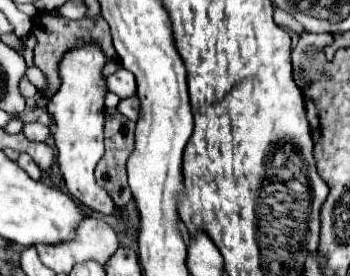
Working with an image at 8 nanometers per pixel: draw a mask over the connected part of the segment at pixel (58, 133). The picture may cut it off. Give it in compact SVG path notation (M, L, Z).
M96 42L68 50L58 64L62 86L48 100L46 108L50 118L54 120L50 130L54 134L54 142L58 150L58 166L62 170L70 196L80 204L84 204L86 208L110 216L114 214L116 208L114 202L108 196L108 192L96 184L94 178L94 168L104 154L102 128L104 128L104 98L108 88L106 88L106 78L102 74L102 68L106 62L108 56Z

